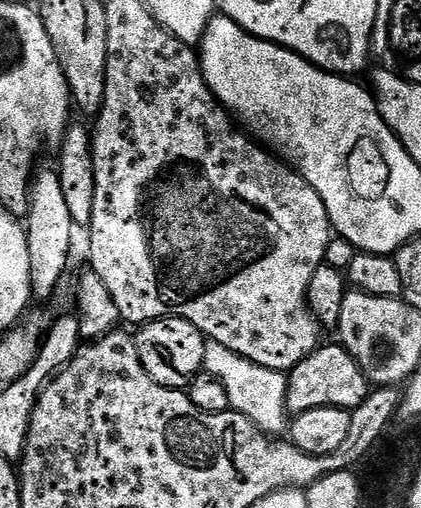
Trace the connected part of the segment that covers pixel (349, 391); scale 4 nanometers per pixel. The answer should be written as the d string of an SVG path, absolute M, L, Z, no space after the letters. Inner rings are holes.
M319 346L318 350L304 357L300 365L288 372L286 380L286 409L291 416L308 413L308 409L321 407L345 407L353 409L365 401L372 384L360 369L360 365L346 352L345 347Z

